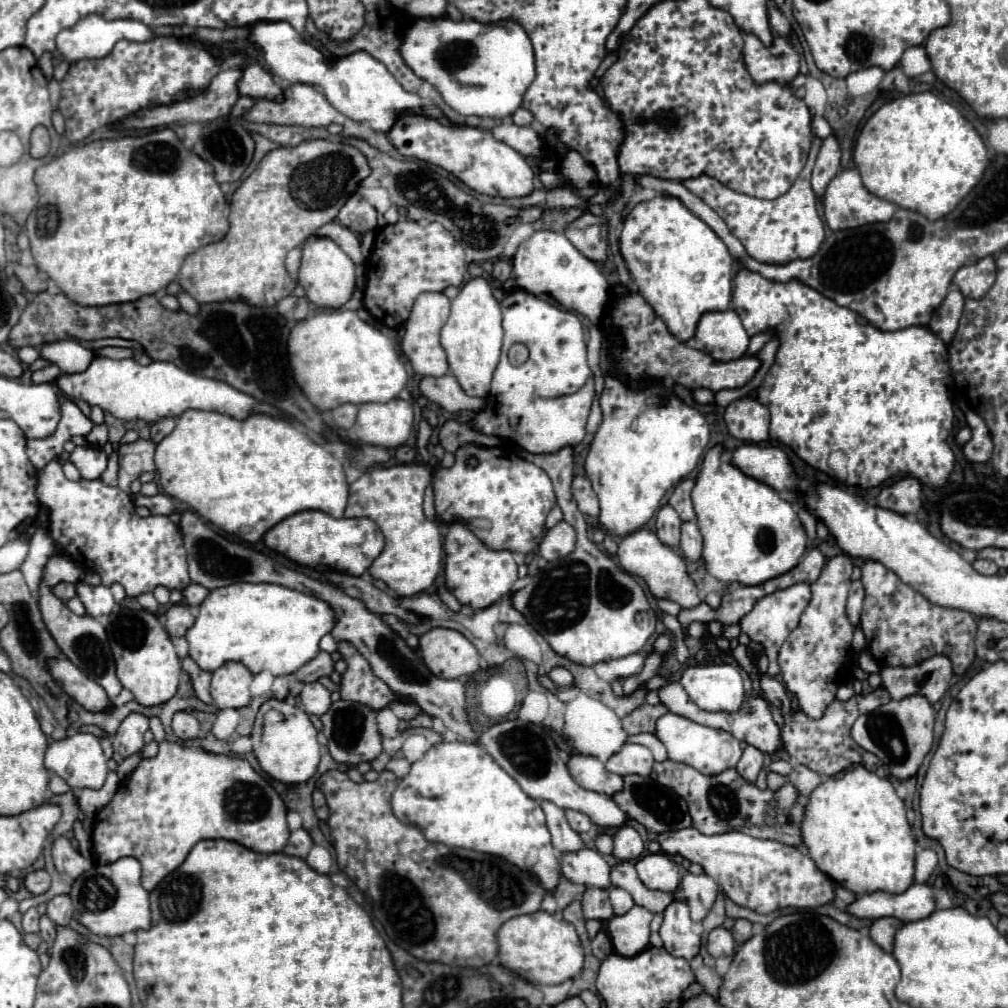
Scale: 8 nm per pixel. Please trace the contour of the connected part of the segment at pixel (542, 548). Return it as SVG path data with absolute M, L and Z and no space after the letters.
M561 521L551 531L545 533L539 545L539 555L545 557L547 561L555 561L559 557L569 555L575 549L575 541L577 541L575 529L569 523Z

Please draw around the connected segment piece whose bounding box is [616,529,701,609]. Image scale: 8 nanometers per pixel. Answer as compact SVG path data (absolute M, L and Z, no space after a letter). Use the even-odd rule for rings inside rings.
M637 529L637 531L629 533L618 544L616 555L622 569L625 569L631 575L645 579L653 597L671 599L671 601L679 603L681 607L687 607L687 609L697 607L701 603L701 597L697 593L697 585L687 571L687 563L685 563L683 555L679 551L667 547L653 531Z

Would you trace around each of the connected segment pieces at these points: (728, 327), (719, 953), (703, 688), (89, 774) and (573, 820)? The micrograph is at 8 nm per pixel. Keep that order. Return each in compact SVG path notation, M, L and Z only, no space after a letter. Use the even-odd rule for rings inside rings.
M733 309L707 311L697 323L693 347L707 351L713 359L731 361L747 353L749 335Z
M717 927L709 933L709 941L707 941L707 951L713 957L723 957L723 955L733 955L735 953L735 939L731 935L729 929L725 927Z
M691 665L679 683L705 711L737 711L745 701L743 677L733 665Z
M75 733L61 741L53 741L45 753L45 767L59 777L63 777L71 789L99 789L107 777L107 759L103 755L101 743L91 733Z
M567 809L565 815L567 815L569 825L571 825L577 833L583 833L583 831L589 831L589 829L591 829L591 819L589 819L585 813L581 813L581 811L573 811L573 809Z

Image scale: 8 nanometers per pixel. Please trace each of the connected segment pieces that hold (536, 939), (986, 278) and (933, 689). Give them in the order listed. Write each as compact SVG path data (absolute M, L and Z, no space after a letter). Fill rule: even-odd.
M545 911L533 915L519 915L503 923L497 933L499 961L511 971L527 973L527 979L539 985L559 985L583 969L583 947L575 933L575 927Z
M985 257L973 265L965 265L953 277L953 285L963 293L963 297L969 299L981 299L983 295L987 295L993 281L995 281L993 257Z
M935 655L917 663L915 667L883 667L881 679L891 699L903 699L907 695L923 695L931 703L937 703L949 689L953 677L953 665L947 655Z

